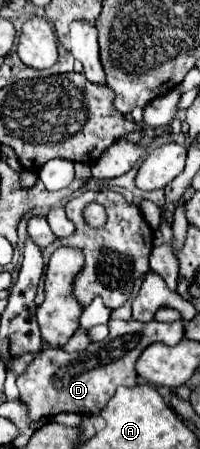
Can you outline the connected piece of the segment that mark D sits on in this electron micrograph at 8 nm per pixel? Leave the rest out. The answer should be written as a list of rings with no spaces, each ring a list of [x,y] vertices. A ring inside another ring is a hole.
[[[110,319],[110,333],[104,341],[88,345],[86,351],[80,355],[66,355],[56,357],[56,349],[46,347],[42,349],[40,357],[32,361],[32,365],[18,377],[20,399],[30,407],[30,419],[38,421],[42,417],[54,417],[58,413],[80,413],[92,415],[100,413],[108,399],[114,395],[116,387],[134,387],[138,375],[134,371],[136,359],[140,353],[152,343],[166,343],[176,345],[184,337],[182,321],[174,323],[140,323],[130,319],[128,321]]]

